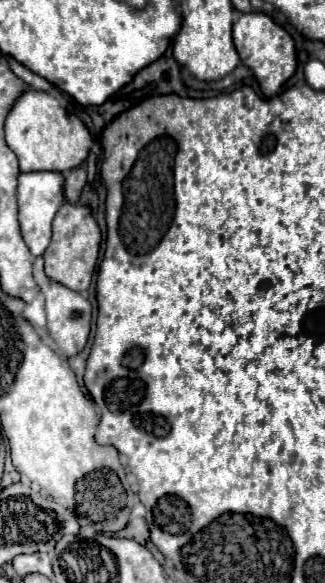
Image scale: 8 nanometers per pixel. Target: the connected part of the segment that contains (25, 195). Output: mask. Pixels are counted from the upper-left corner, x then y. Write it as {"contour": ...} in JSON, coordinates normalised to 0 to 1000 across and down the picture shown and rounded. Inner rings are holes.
{"contour":[[[132,292],[132,295],[83,295],[58,302],[58,326],[52,326],[52,360],[58,360],[58,388],[65,405],[95,429],[102,439],[126,439],[157,412],[157,377],[182,353],[200,346],[194,333],[200,298],[169,292]]]}

